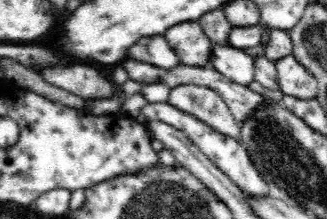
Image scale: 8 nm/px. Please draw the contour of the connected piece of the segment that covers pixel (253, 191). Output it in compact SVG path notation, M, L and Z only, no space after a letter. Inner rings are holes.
M147 103L140 110L141 119L161 120L166 124L186 133L186 136L196 145L224 174L227 174L232 182L236 184L246 195L256 199L269 196L269 188L266 180L258 173L254 167L252 159L246 152L246 148L235 138L215 131L208 124L204 124L191 114L182 112L168 103Z

